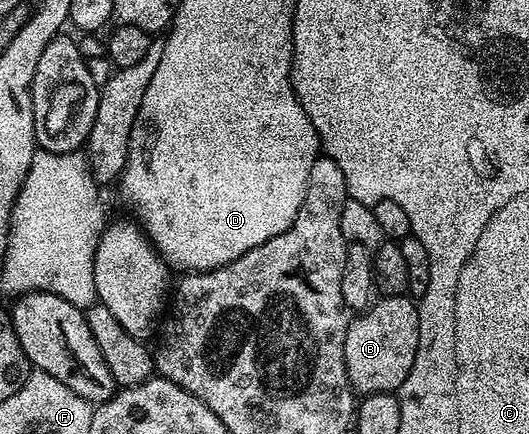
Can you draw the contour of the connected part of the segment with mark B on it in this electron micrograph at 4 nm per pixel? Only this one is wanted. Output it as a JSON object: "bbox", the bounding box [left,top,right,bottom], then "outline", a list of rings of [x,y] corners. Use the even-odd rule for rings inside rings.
{"bbox":[346,296,420,394],"outline":[[[381,296],[366,312],[353,316],[346,331],[346,371],[357,394],[399,391],[418,351],[420,310],[411,296]]]}

